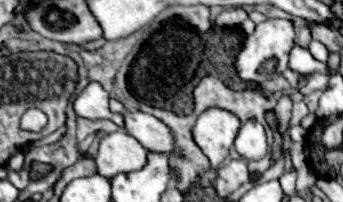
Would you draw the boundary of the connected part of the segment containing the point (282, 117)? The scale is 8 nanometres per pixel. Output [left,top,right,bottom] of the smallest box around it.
[274,98,292,138]

